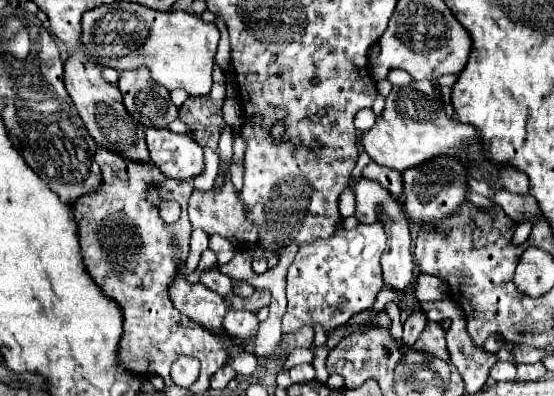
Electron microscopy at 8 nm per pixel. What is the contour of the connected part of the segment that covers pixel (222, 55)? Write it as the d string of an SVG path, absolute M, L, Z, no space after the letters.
M216 20L216 26L221 32L221 37L218 44L217 53L215 56L215 63L218 64L222 70L227 70L230 66L231 47L229 41L228 29L222 20Z

